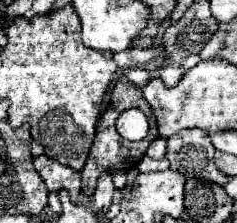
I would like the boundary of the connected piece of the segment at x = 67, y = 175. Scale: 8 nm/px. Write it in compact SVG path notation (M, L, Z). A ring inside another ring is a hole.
M37 156L33 160L33 164L51 192L65 188L65 190L69 190L71 200L77 202L77 198L81 196L81 174L79 172L75 172L73 168L63 166L57 160L47 158L47 156Z

